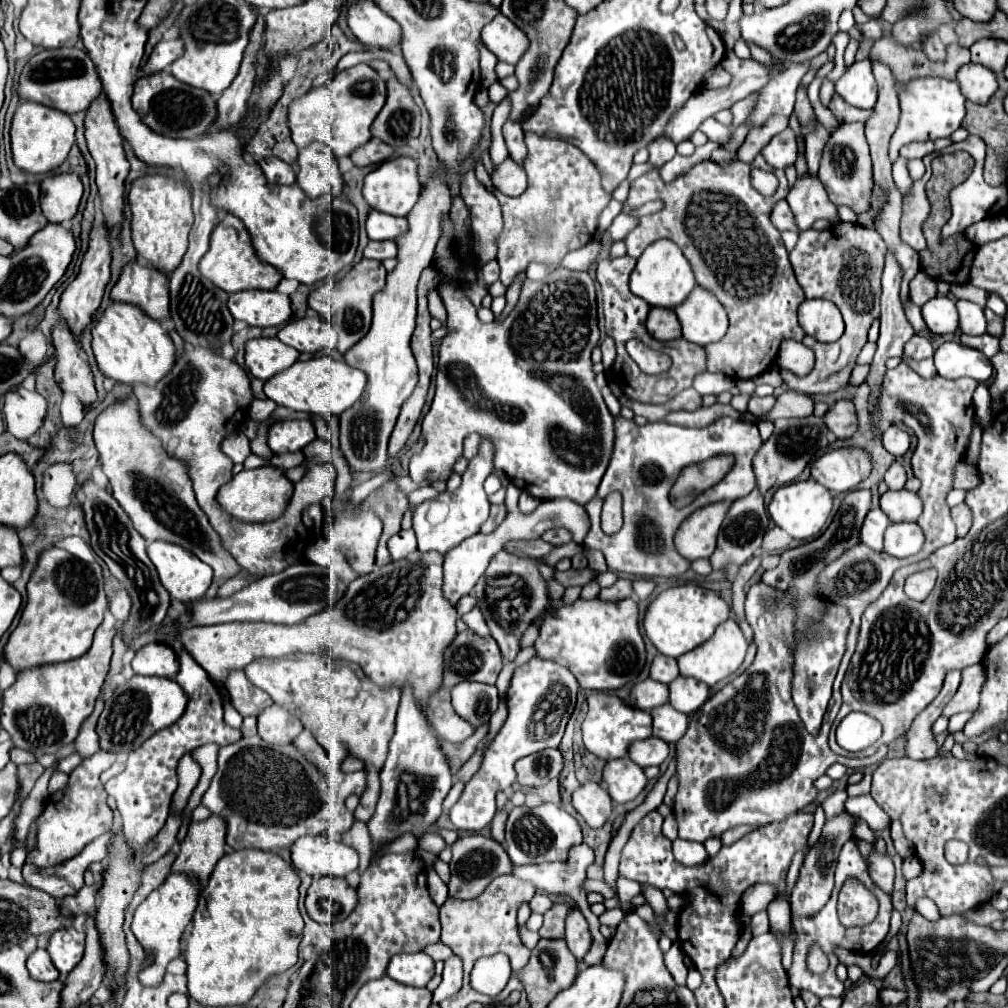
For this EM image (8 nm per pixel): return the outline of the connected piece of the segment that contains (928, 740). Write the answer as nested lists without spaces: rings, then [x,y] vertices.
[[[951,671],[945,677],[945,683],[943,683],[941,693],[927,705],[925,711],[919,713],[919,719],[915,719],[913,725],[909,727],[907,743],[905,743],[905,753],[911,759],[925,760],[937,755],[939,747],[937,747],[937,739],[935,739],[931,727],[933,727],[935,719],[943,713],[943,707],[955,695],[955,691],[959,687],[959,681],[961,681],[961,673],[959,671]]]

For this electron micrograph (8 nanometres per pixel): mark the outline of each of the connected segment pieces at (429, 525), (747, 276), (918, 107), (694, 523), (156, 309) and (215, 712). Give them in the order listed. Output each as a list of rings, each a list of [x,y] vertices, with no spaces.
[[[483,439],[479,455],[469,463],[469,469],[463,475],[463,483],[455,495],[441,493],[437,499],[413,507],[413,529],[417,533],[421,551],[435,549],[439,553],[447,553],[449,549],[457,547],[463,539],[479,531],[481,523],[487,521],[491,509],[491,503],[483,491],[483,481],[489,477],[491,465],[493,465],[493,445],[489,443],[489,439]]]
[[[761,155],[755,157],[755,167],[771,169],[779,177],[779,189],[773,197],[767,199],[751,187],[751,181],[749,181],[751,163],[735,161],[727,167],[721,167],[713,161],[703,161],[671,183],[663,183],[661,177],[657,175],[657,171],[651,171],[651,173],[635,179],[631,183],[631,193],[623,207],[623,213],[629,215],[633,207],[639,207],[647,201],[655,201],[655,199],[665,201],[663,211],[641,217],[639,227],[635,227],[625,237],[627,255],[637,259],[645,251],[645,247],[657,239],[671,239],[681,247],[683,255],[687,257],[687,261],[691,263],[691,267],[695,271],[695,281],[701,287],[709,289],[721,301],[721,305],[725,307],[725,311],[729,315],[729,331],[725,333],[725,337],[721,341],[709,343],[705,347],[707,371],[721,371],[723,375],[733,377],[735,381],[751,379],[751,377],[767,371],[773,365],[773,361],[777,359],[779,347],[785,339],[801,341],[805,337],[805,331],[797,323],[797,307],[799,307],[799,303],[805,301],[805,293],[793,275],[787,249],[781,241],[781,233],[773,227],[773,223],[769,219],[773,205],[787,197],[789,185],[787,185],[783,169],[773,169],[771,165],[767,165],[767,161]]]
[[[919,77],[913,81],[907,81],[899,89],[899,125],[893,133],[889,144],[889,158],[895,163],[899,148],[913,141],[935,141],[941,137],[949,137],[953,131],[961,127],[961,121],[965,117],[965,97],[957,85],[957,81],[937,79],[937,77]]]
[[[717,501],[717,505],[705,505],[683,521],[675,535],[675,545],[685,559],[695,561],[713,553],[717,533],[725,513],[729,511],[729,505],[733,505],[733,501]]]
[[[133,261],[123,267],[123,273],[111,291],[111,299],[137,305],[151,319],[167,319],[169,279],[165,273],[157,273],[157,269],[141,261]]]
[[[185,649],[179,651],[179,673],[175,681],[185,689],[189,695],[189,703],[181,719],[177,719],[169,729],[161,729],[161,733],[155,733],[145,741],[145,745],[139,745],[129,753],[129,761],[123,773],[109,779],[105,783],[107,795],[115,797],[117,809],[123,819],[123,833],[129,843],[129,847],[135,851],[135,855],[143,853],[149,845],[149,841],[161,831],[165,825],[165,819],[169,815],[171,797],[177,789],[177,763],[179,759],[193,751],[195,747],[217,743],[217,745],[231,745],[241,739],[241,729],[233,729],[223,721],[223,705],[221,695],[213,681],[209,681],[209,675],[205,669],[185,653]]]

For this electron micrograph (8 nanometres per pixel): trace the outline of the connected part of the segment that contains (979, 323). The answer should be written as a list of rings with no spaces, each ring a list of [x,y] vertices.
[[[957,301],[959,313],[959,329],[965,335],[983,335],[987,331],[987,319],[983,315],[983,307],[973,305],[971,301]]]

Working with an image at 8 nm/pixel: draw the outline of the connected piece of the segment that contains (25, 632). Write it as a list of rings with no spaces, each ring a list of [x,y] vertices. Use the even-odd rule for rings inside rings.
[[[49,547],[41,553],[37,567],[27,583],[27,595],[29,595],[29,599],[27,599],[27,605],[19,619],[19,625],[11,633],[11,637],[3,649],[3,659],[13,667],[15,673],[81,657],[91,647],[93,633],[103,621],[103,611],[109,607],[105,591],[103,591],[101,567],[97,563],[87,565],[85,561],[69,555],[67,551],[63,551],[59,547]]]

